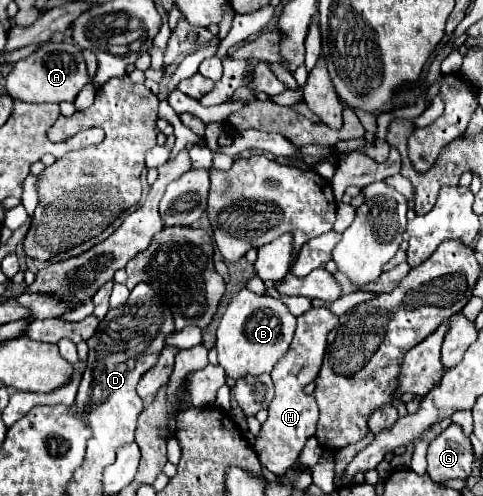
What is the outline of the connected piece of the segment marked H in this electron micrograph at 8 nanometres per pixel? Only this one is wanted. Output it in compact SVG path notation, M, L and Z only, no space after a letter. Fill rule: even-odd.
M326 307L322 309L310 309L302 317L298 317L298 327L292 339L292 345L288 353L280 359L276 369L272 371L272 381L276 389L276 397L270 403L268 419L262 423L260 433L254 443L254 451L258 453L258 459L262 467L272 471L274 475L282 477L298 459L304 443L314 435L316 421L318 421L318 405L314 395L306 395L304 387L316 379L322 359L326 353L326 335L334 329L338 323L338 317L332 315Z

